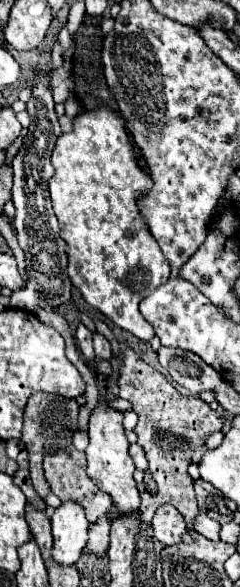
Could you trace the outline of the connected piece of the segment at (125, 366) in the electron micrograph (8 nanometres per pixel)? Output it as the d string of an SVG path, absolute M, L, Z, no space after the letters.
M126 349L122 351L120 357L120 379L118 379L118 387L120 387L120 397L130 401L132 409L138 415L138 425L134 427L134 433L138 435L138 445L144 449L146 459L148 459L148 471L152 473L156 485L158 485L158 493L150 495L144 493L142 495L142 523L150 523L154 517L154 511L164 505L170 503L174 505L188 523L188 531L192 529L192 521L198 515L198 505L196 505L196 497L194 497L194 489L192 489L192 479L186 473L188 465L190 465L190 457L194 453L194 449L198 449L206 435L222 431L224 427L224 419L216 415L214 409L208 407L208 403L200 401L194 395L182 395L178 393L168 379L154 371L150 365L146 365L136 351Z

